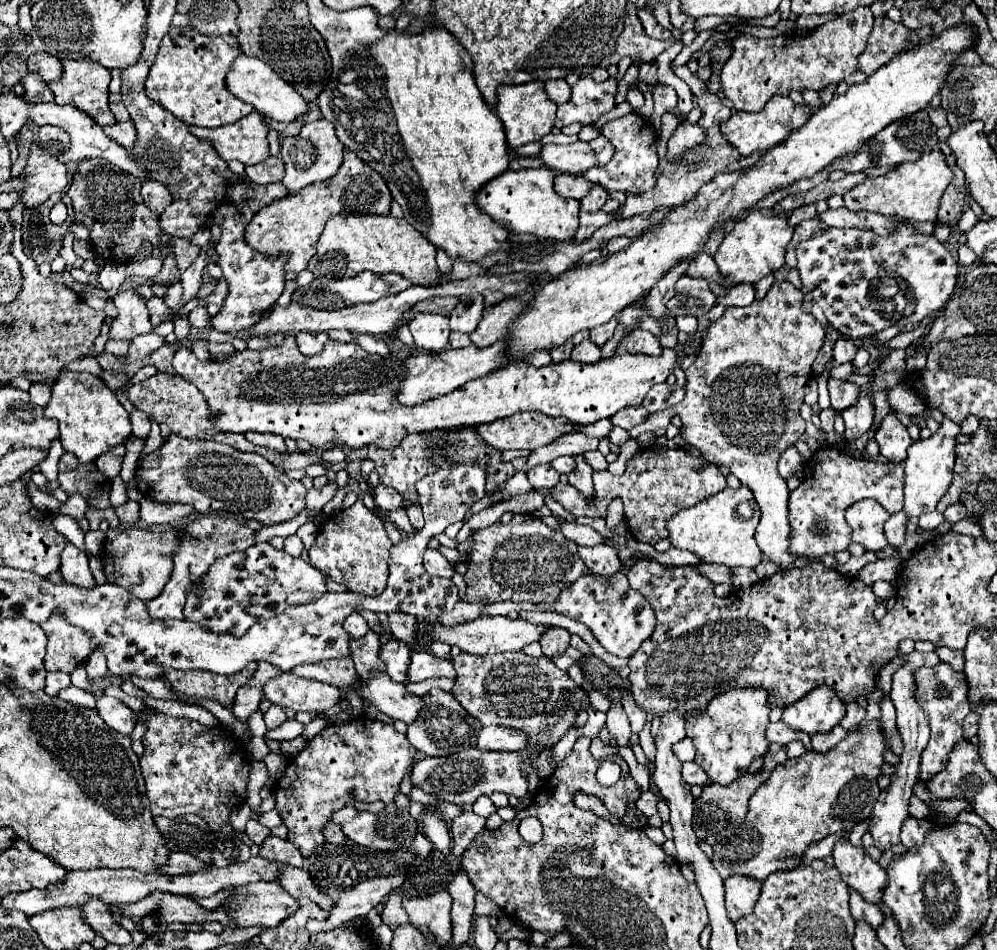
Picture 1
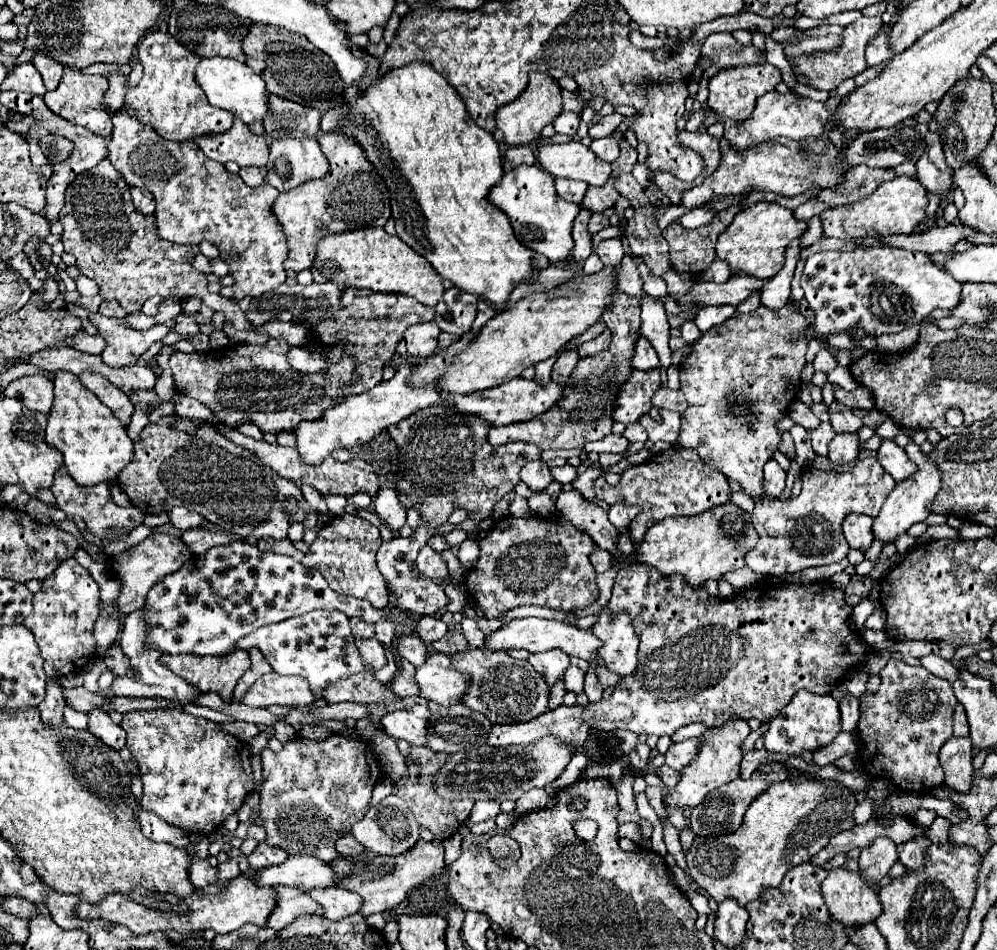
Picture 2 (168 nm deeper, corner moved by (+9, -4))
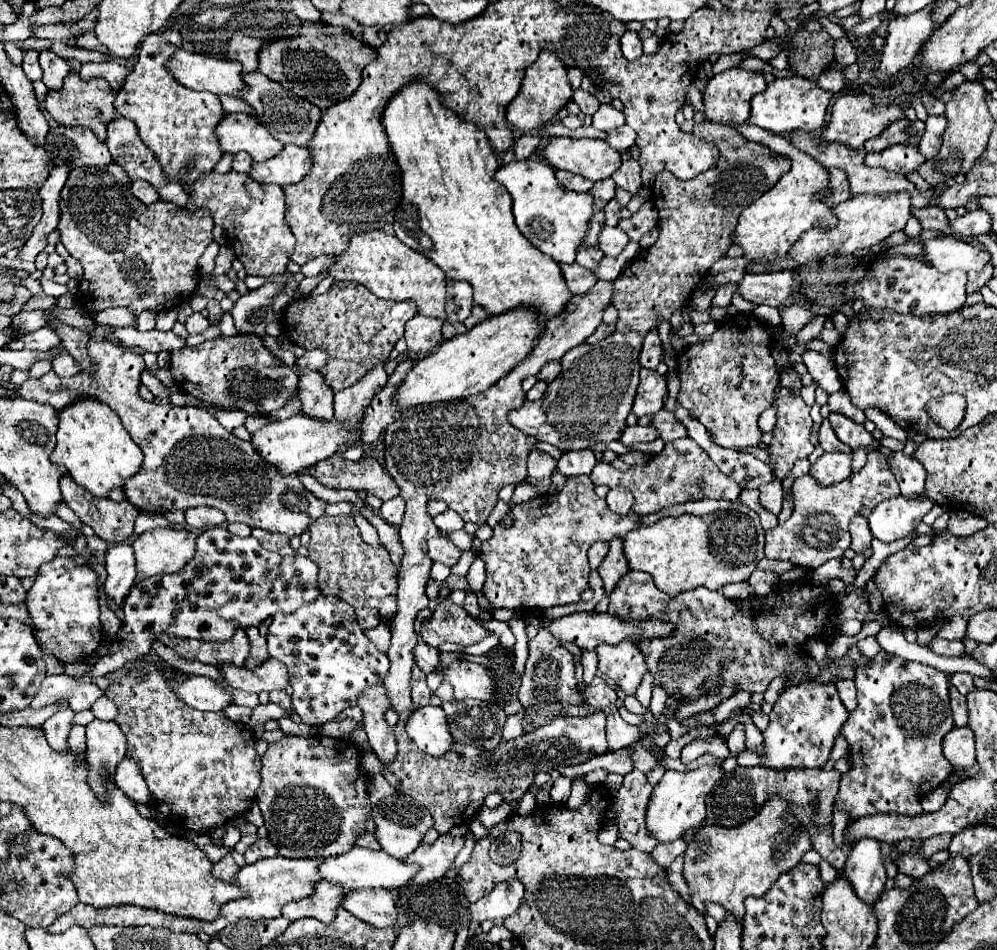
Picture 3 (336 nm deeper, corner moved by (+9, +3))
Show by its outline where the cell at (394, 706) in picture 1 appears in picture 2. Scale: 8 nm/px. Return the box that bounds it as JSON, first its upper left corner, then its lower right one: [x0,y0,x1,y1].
[381,705,429,745]

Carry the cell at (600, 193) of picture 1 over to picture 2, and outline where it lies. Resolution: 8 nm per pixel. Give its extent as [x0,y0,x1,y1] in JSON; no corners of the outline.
[573,207,593,265]

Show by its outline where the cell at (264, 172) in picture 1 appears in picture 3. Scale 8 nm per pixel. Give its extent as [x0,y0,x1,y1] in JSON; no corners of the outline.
[231,152,253,172]

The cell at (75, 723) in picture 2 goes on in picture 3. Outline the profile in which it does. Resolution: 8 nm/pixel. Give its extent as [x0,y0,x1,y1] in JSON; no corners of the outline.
[69,726,87,762]

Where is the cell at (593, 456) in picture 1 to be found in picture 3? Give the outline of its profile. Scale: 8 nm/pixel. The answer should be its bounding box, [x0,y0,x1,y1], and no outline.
[479,476,641,610]

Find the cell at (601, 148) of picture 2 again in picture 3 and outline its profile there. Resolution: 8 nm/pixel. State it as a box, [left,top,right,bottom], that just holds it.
[605,124,637,152]

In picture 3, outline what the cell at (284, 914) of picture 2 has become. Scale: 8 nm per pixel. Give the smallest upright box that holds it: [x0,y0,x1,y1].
[283,880,347,924]

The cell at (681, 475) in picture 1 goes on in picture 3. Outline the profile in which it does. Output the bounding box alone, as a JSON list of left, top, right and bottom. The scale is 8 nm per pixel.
[591,438,743,516]

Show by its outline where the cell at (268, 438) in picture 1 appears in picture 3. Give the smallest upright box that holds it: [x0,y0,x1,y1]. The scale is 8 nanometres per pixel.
[213,410,249,432]

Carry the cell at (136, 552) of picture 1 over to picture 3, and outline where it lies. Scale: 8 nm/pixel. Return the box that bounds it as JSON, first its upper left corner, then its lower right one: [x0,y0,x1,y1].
[133,528,195,582]

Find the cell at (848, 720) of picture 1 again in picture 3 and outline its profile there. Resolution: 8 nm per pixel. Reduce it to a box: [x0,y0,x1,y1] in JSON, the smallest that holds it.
[837,680,857,712]

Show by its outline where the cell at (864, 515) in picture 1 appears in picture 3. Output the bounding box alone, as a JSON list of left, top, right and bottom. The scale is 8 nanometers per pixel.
[849,516,873,558]

